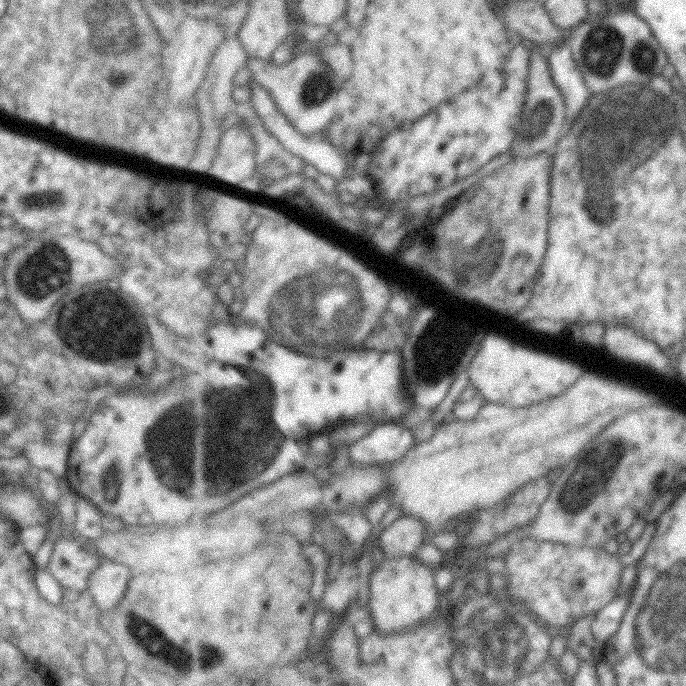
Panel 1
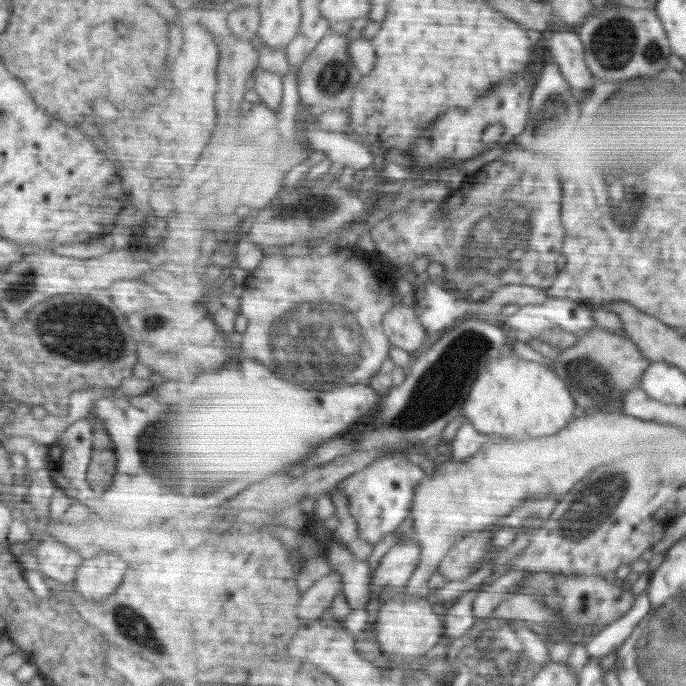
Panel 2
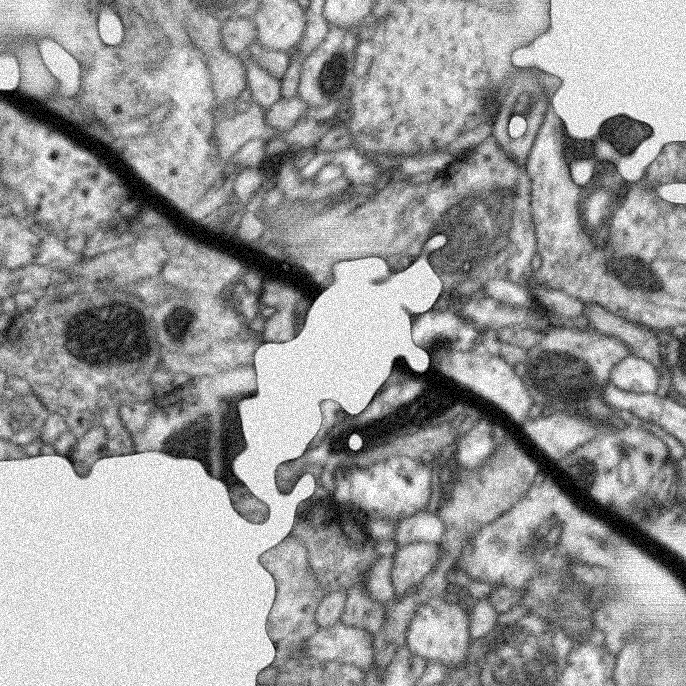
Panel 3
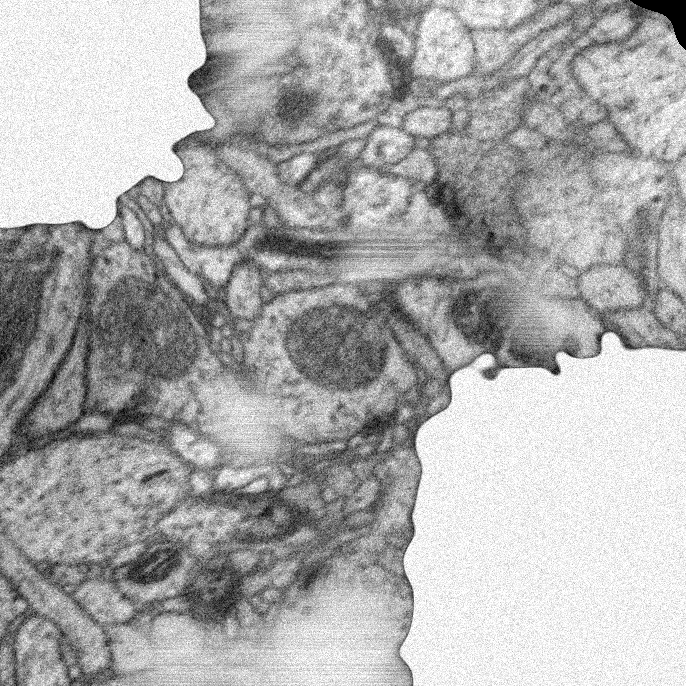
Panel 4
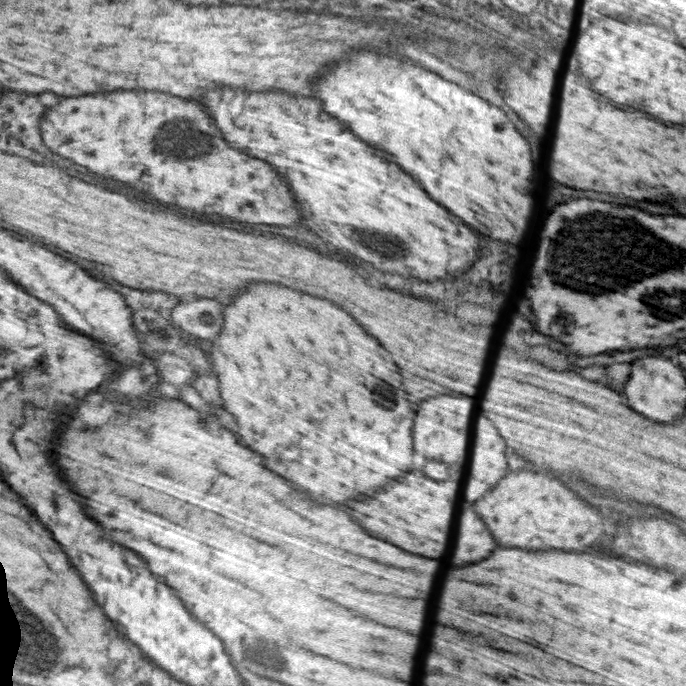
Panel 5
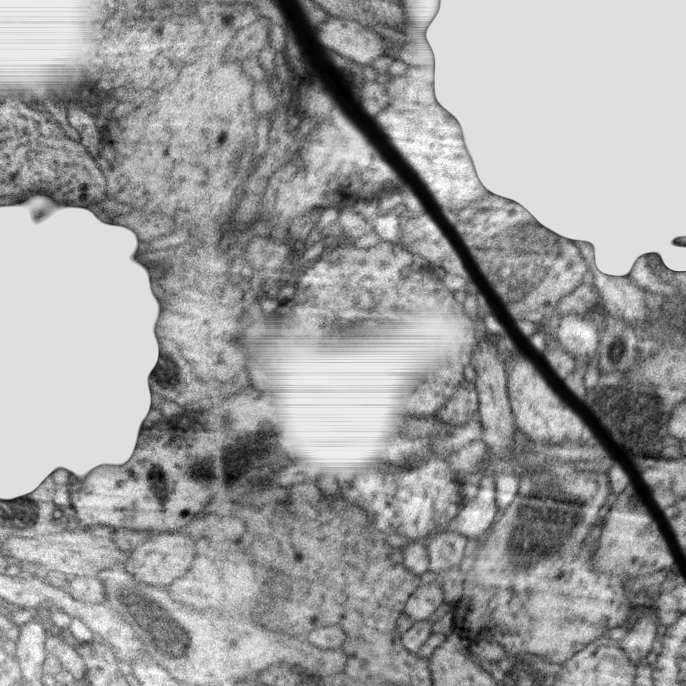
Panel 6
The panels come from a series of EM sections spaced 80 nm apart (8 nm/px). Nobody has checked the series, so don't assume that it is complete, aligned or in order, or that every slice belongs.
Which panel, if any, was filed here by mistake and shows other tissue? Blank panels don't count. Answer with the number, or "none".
5

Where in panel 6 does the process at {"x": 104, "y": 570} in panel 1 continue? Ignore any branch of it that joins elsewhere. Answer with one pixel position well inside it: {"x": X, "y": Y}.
{"x": 164, "y": 557}

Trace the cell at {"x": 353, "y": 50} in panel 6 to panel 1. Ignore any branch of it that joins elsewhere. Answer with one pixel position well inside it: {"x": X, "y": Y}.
{"x": 327, "y": 2}

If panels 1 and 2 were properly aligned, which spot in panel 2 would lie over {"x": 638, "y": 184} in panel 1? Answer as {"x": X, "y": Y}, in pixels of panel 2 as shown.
{"x": 652, "y": 180}

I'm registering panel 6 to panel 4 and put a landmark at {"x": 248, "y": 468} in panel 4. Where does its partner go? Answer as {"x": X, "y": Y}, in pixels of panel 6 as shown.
{"x": 379, "y": 205}

